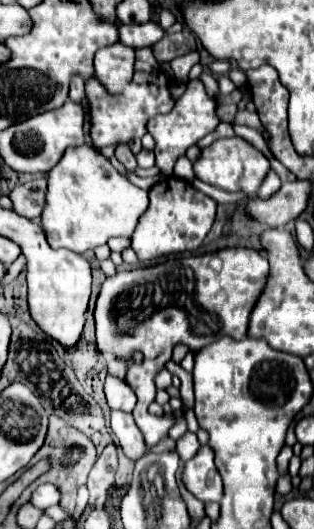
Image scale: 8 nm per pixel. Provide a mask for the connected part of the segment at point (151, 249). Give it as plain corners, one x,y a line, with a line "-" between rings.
165,177
155,183
149,191
149,199
151,203
141,215
137,229
131,237
131,247
137,253
139,261
149,265
155,259
171,253
195,251
213,225
217,203
205,193
197,191
189,181
179,177

